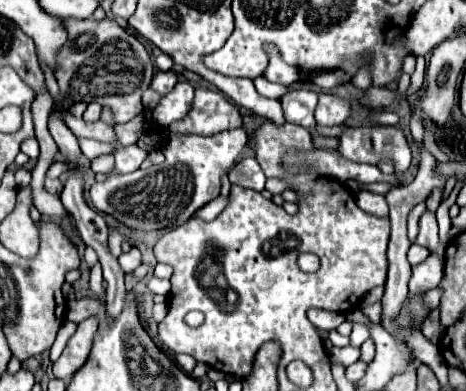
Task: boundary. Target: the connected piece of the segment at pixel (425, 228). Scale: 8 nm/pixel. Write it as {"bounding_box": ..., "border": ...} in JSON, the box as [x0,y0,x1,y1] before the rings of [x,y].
{"bounding_box":[413,210,445,256],"border":[[[425,210],[423,212],[423,216],[419,218],[419,234],[417,234],[417,238],[415,238],[413,244],[427,246],[431,254],[445,256],[445,244],[441,244],[439,242],[439,236],[437,236],[435,212],[431,212],[431,210]]]}

